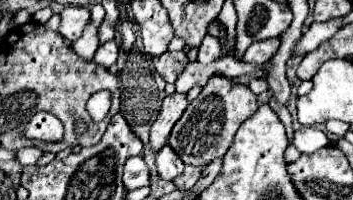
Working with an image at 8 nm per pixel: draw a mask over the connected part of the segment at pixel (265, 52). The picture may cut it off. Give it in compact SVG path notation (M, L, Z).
M269 38L263 42L255 42L247 48L247 52L243 54L243 60L245 62L267 62L275 56L279 44L281 44L281 38Z

